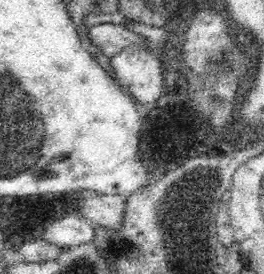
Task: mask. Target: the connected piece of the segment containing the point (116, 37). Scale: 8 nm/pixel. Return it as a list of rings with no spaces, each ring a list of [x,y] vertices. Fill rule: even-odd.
[[[105,23],[90,26],[88,29],[88,37],[92,40],[94,46],[98,47],[110,58],[113,54],[117,54],[126,44],[130,42],[145,42],[149,40],[142,35],[130,31],[122,24]]]

